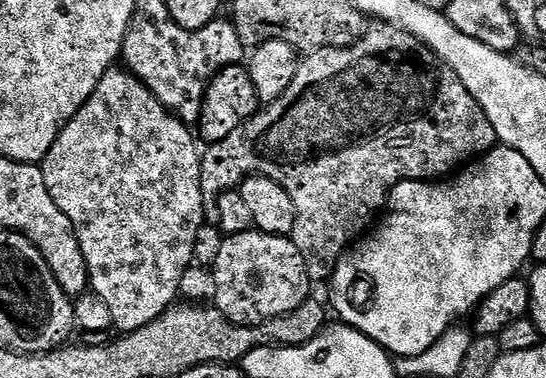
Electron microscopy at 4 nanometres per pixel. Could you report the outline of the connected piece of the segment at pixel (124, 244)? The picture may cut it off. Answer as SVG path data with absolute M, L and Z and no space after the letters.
M113 67L102 75L98 87L86 99L86 103L73 117L62 126L60 134L54 139L50 151L46 151L44 160L39 162L42 179L46 179L46 191L50 191L50 199L58 203L58 207L70 219L74 231L78 235L78 243L82 247L82 255L88 268L88 284L91 292L110 307L112 323L121 334L133 333L146 327L154 319L158 319L167 309L171 309L177 300L176 292L184 281L184 272L196 253L196 240L200 237L200 228L204 225L204 204L206 198L200 182L201 146L194 136L193 130L176 118L163 103L145 87L134 74L124 67Z

